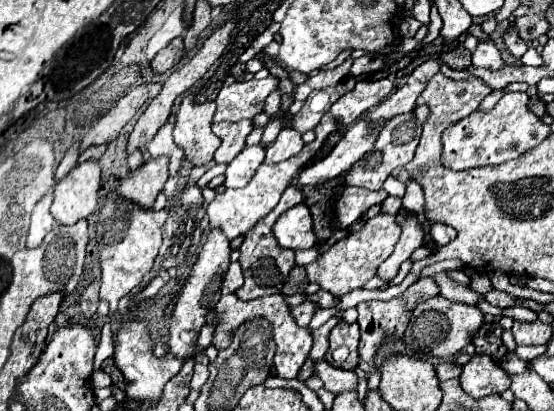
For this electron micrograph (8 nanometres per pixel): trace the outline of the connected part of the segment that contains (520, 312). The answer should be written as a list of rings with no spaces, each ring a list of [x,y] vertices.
[[[523,306],[505,308],[502,316],[508,316],[520,322],[534,322],[538,319],[538,314],[535,311]]]

